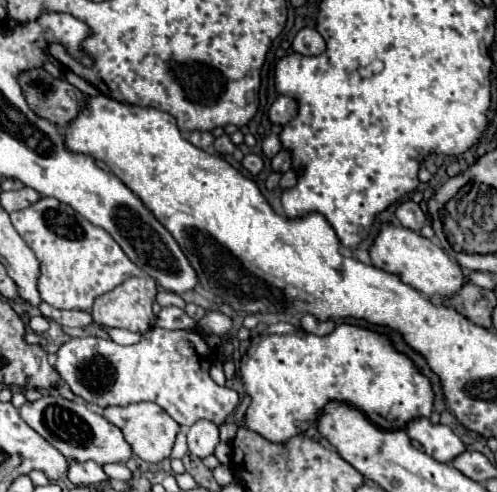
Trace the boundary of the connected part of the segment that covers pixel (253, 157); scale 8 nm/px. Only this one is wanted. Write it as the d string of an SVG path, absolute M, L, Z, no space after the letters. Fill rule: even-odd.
M247 154L241 164L243 164L243 168L245 168L249 174L253 174L253 176L257 176L257 174L261 172L261 168L263 168L263 160L261 160L261 156L257 156L257 154Z

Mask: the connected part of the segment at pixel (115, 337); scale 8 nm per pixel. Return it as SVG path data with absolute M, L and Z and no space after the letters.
M103 328L103 330L117 344L135 344L135 342L141 340L141 334L135 334L135 332L129 332L129 330L121 330L121 328Z

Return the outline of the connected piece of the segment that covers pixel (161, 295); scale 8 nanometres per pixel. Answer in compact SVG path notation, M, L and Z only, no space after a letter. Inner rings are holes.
M159 290L157 296L155 296L155 302L159 306L177 306L177 308L185 308L185 300L173 292L167 292L167 290Z

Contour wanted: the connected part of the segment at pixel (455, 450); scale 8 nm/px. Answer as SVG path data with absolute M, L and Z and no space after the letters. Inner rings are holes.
M417 418L413 420L405 432L409 438L419 440L423 444L425 454L429 454L433 460L449 464L453 458L465 452L465 444L457 434L453 434L447 426L443 424L431 424L429 418Z

